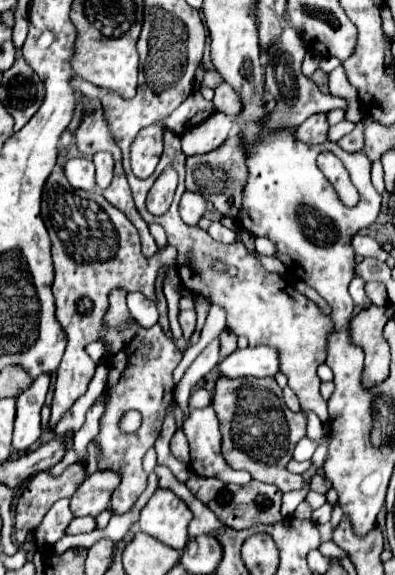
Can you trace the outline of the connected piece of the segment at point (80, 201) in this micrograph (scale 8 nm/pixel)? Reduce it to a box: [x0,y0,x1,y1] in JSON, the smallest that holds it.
[42,168,176,428]

